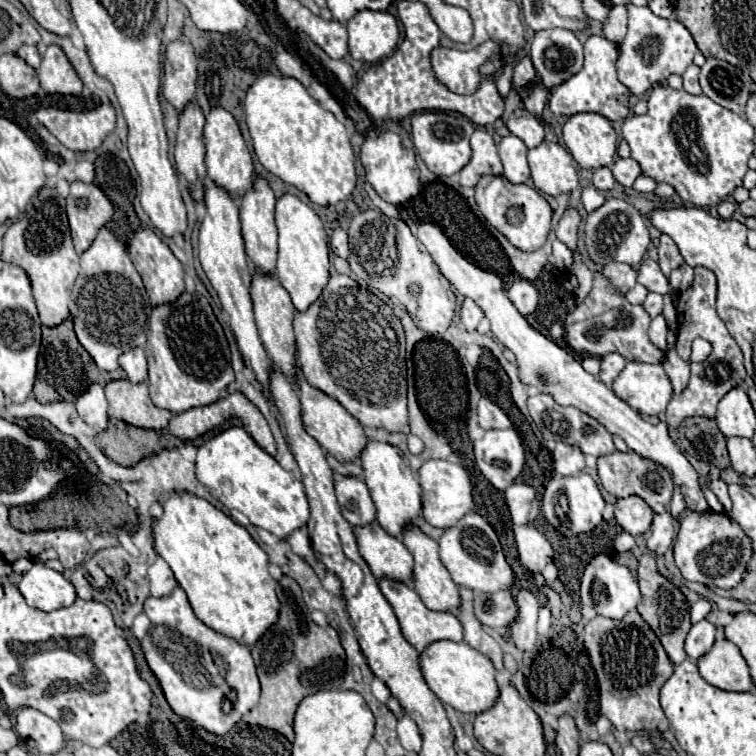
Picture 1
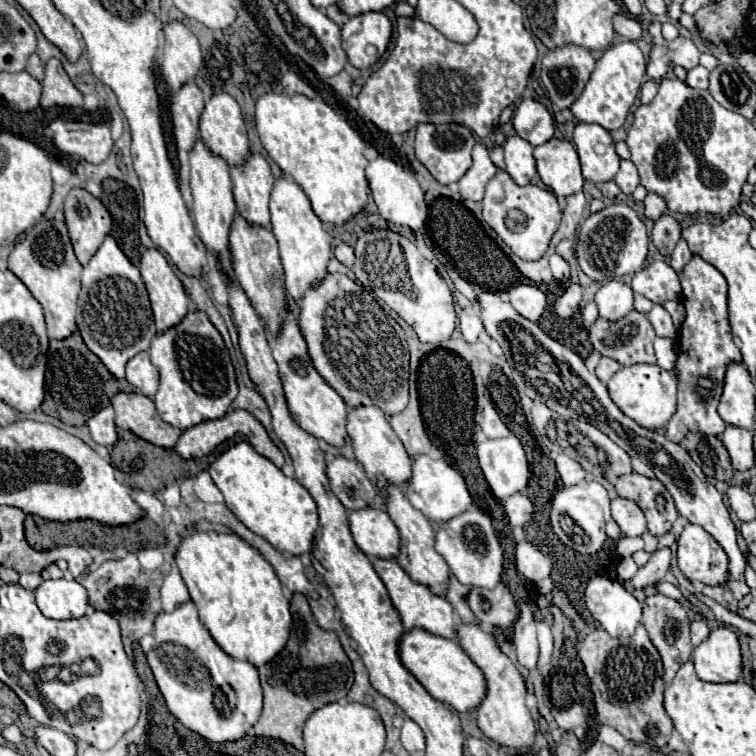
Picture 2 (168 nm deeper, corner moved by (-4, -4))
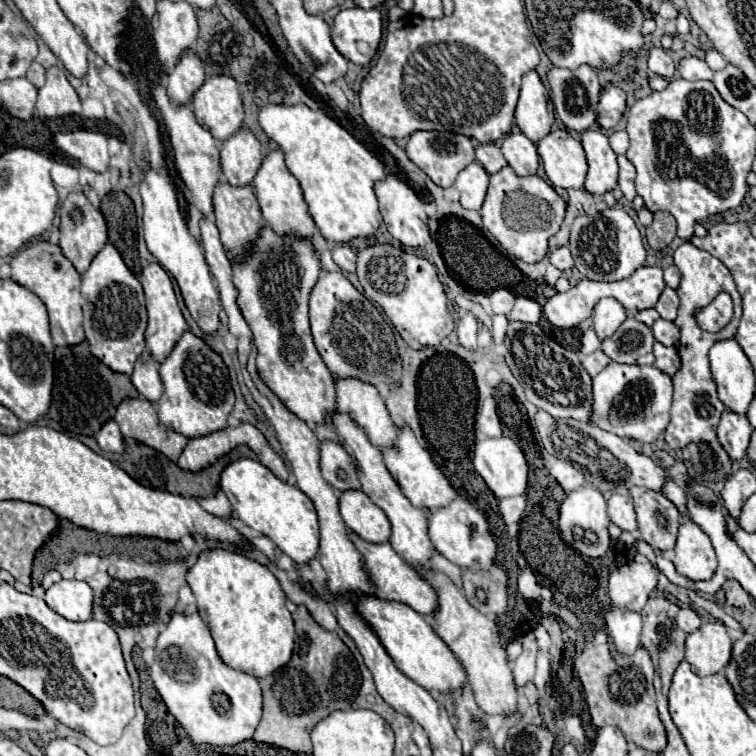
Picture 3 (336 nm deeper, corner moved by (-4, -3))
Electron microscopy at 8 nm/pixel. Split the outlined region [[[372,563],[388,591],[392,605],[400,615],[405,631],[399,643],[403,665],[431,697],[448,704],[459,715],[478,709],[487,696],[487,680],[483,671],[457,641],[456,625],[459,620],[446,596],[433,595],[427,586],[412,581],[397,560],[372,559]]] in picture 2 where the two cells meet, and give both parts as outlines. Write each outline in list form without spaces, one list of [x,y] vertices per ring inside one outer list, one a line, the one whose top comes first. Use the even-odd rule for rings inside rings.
[[[372,559],[373,567],[377,571],[380,580],[383,581],[384,588],[388,591],[388,596],[400,615],[405,632],[413,629],[423,629],[431,635],[454,639],[457,641],[458,616],[455,614],[452,605],[447,601],[446,596],[439,597],[433,595],[427,586],[415,583],[405,570],[399,566],[399,562],[393,559]]]
[[[413,629],[405,632],[401,638],[399,653],[403,665],[427,689],[429,695],[448,704],[459,715],[478,709],[487,696],[485,674],[454,639],[431,635],[423,629]]]

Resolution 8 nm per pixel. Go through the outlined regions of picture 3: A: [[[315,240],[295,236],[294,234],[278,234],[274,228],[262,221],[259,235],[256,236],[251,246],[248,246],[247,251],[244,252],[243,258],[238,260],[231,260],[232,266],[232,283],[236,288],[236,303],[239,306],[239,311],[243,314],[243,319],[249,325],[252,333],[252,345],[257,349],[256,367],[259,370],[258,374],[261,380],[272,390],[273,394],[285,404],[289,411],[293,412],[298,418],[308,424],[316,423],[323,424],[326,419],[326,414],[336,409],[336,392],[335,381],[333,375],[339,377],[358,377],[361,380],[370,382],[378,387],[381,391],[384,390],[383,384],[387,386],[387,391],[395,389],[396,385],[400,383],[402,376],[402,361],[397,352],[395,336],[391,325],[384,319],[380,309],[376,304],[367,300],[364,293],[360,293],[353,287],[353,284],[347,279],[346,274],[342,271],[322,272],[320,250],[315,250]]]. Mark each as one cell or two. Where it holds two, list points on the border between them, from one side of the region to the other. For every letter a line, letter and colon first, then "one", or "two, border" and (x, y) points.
A: two, border (322, 272), (310, 289), (307, 303), (309, 329), (314, 346), (332, 375)

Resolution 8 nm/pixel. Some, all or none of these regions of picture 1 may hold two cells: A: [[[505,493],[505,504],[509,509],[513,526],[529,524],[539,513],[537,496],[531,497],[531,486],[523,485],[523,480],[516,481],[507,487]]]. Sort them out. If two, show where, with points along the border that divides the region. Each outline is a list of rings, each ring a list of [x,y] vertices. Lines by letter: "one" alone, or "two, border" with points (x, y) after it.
A: one

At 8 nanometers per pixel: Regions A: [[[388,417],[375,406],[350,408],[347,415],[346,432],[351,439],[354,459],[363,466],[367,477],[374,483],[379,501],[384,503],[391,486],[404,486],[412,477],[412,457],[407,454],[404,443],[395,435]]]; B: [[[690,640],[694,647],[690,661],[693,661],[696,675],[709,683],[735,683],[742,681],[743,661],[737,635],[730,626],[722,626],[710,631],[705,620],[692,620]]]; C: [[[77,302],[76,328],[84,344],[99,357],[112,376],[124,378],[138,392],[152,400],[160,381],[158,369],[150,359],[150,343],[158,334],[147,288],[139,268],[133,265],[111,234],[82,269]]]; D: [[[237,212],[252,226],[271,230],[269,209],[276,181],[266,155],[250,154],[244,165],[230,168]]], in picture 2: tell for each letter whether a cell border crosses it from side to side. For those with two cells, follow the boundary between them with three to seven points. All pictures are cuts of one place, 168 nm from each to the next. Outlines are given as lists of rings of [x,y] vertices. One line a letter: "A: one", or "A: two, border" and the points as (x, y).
A: one
B: two, border (710, 631), (709, 635), (694, 648)
C: two, border (147, 351), (137, 352), (125, 364), (124, 378)
D: one

